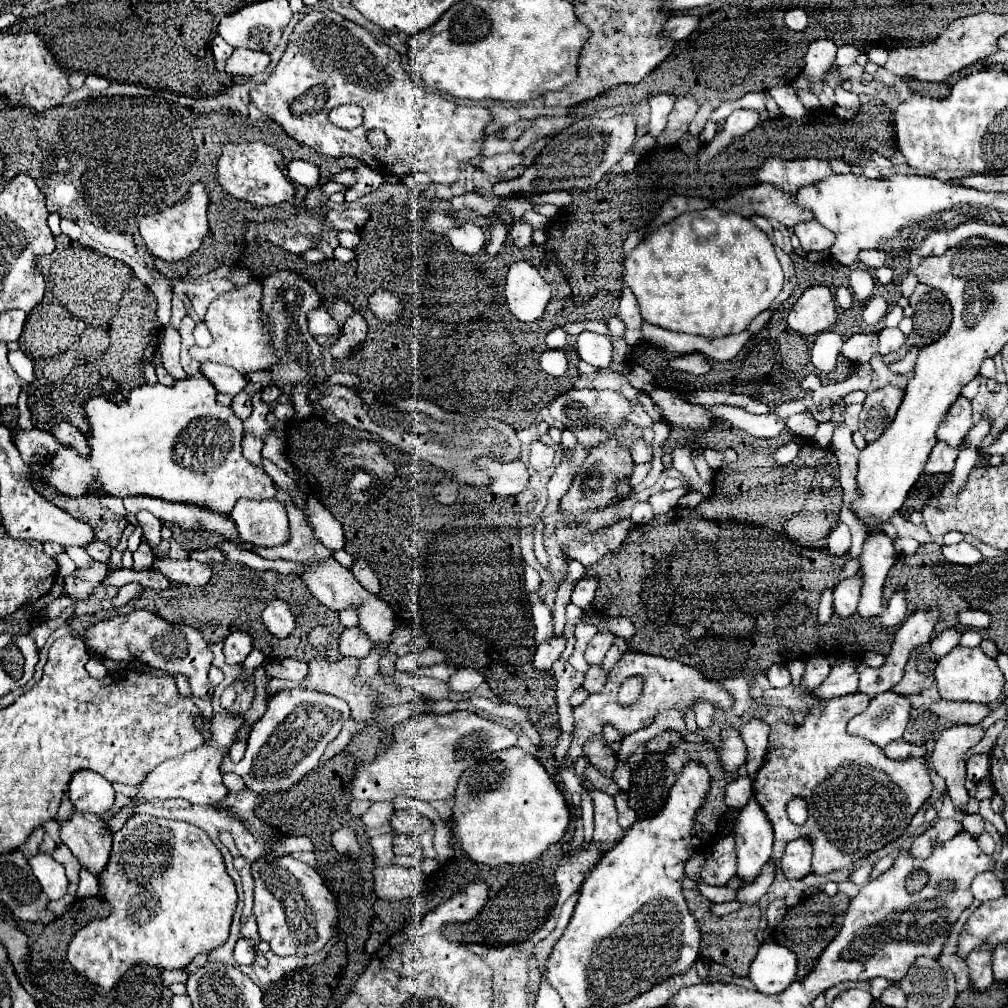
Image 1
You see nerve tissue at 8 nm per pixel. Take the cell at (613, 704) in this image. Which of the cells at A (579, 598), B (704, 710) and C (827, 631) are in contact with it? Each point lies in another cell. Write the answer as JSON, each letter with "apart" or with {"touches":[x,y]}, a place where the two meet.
{"A":"apart","B":{"touches":[704,699]},"C":{"touches":[669,658]}}

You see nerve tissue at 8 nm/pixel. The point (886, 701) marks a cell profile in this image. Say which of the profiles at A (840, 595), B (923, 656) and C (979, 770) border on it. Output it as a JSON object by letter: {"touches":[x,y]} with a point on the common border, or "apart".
{"A":"apart","B":{"touches":[898,692]},"C":"apart"}

